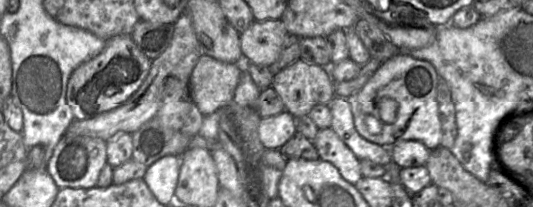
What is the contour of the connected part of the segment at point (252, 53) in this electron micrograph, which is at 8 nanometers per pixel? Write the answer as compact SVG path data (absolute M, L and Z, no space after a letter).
M280 19L255 20L240 34L243 59L257 65L271 66L278 59L288 35Z

